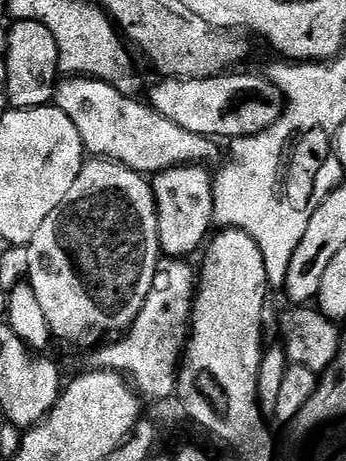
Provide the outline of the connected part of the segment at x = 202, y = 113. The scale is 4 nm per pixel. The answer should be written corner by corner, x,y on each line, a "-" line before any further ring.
227,71
216,77
204,79
171,78
159,80
159,85
150,93
148,104
160,115
172,119
176,127
184,131
192,131
192,135
219,139
218,137
251,137
268,127
272,127
282,117
284,102
282,92
278,90
265,76
254,73
238,73
239,71

